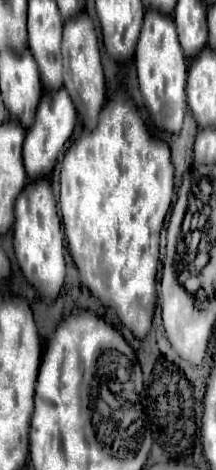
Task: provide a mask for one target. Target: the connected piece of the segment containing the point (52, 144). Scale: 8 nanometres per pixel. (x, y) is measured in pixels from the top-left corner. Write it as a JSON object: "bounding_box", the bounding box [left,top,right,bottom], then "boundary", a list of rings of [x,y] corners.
{"bounding_box":[23,91,77,181],"boundary":[[[65,91],[43,93],[41,105],[37,107],[35,123],[27,129],[27,137],[25,137],[25,145],[23,145],[23,163],[25,163],[25,171],[31,181],[49,177],[53,173],[53,167],[57,163],[61,149],[65,147],[65,143],[73,135],[75,121],[77,121],[77,113],[73,109],[73,101],[71,101],[69,93],[65,93]]]}

